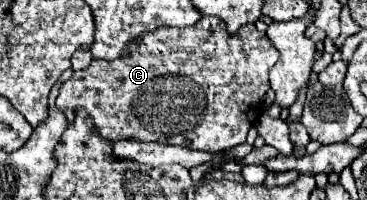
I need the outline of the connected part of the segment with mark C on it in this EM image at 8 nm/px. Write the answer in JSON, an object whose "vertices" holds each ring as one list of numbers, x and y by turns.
{"vertices":[[201,17,189,27,159,27,149,31,123,59,91,61,87,69,75,71,73,77,61,85,57,107,61,111,69,107,77,111,83,107,87,115,91,115,97,133,111,143,135,139,219,153,245,143,247,131,261,113,261,99,269,91,269,69,277,59,279,51,275,51,271,41,259,33,255,25,241,27,239,33,227,35,221,19]]}

